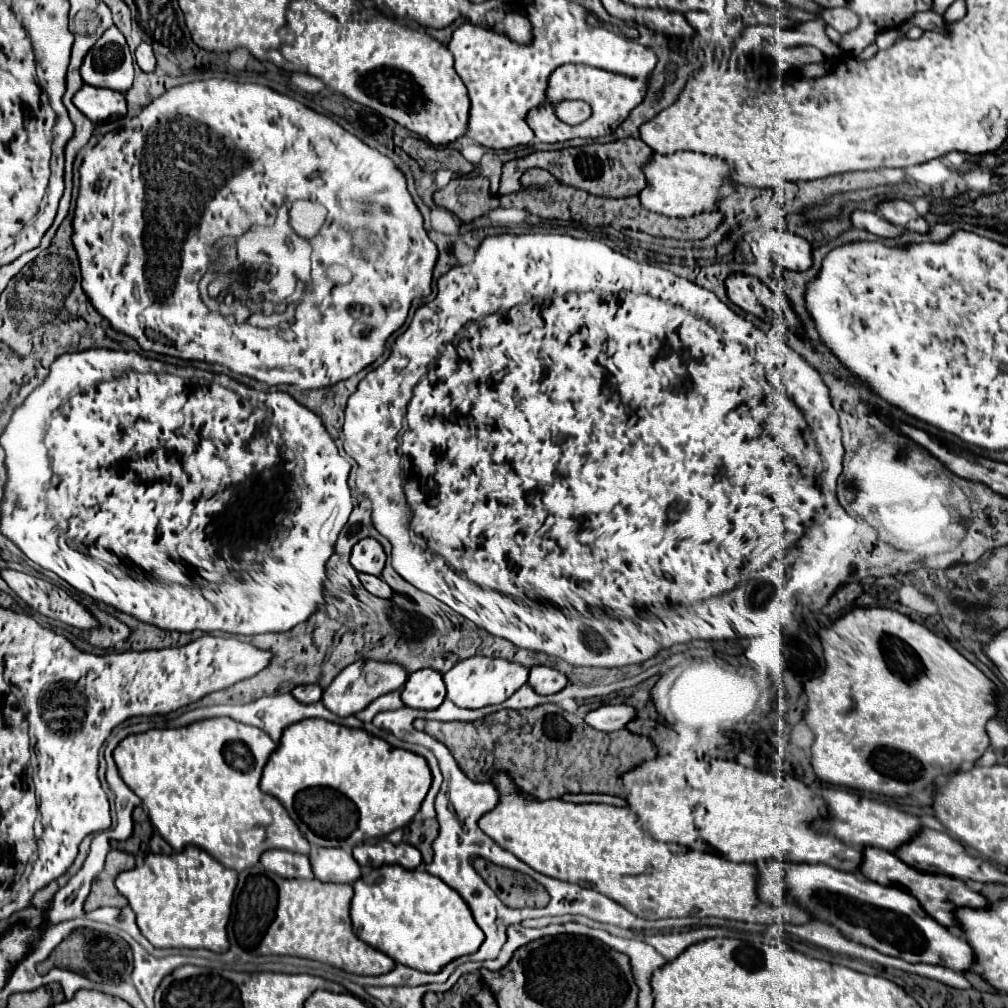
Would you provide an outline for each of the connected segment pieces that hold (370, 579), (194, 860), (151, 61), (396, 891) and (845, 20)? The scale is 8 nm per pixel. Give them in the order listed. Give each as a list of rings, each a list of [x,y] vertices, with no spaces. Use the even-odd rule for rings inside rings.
[[[358,574],[358,578],[360,578],[362,586],[364,586],[370,594],[374,594],[374,596],[378,596],[378,598],[390,598],[390,596],[394,594],[394,592],[390,590],[390,586],[388,586],[382,578],[378,578],[378,576]]]
[[[186,846],[184,852],[176,852],[170,856],[148,854],[142,866],[118,874],[116,888],[122,896],[128,898],[128,904],[136,914],[140,932],[156,948],[206,948],[220,954],[226,952],[230,946],[226,926],[232,912],[230,908],[232,908],[236,882],[238,882],[238,872],[224,868],[218,860],[214,860],[198,846]]]
[[[142,42],[142,44],[136,48],[134,58],[136,58],[136,62],[138,62],[138,66],[140,66],[142,72],[152,72],[154,66],[156,66],[156,58],[154,58],[154,54],[152,54],[152,48],[150,48],[150,44],[146,44],[146,42]]]
[[[384,864],[378,870],[372,870],[366,880],[356,880],[354,884],[354,898],[352,898],[352,930],[354,934],[390,956],[394,962],[410,966],[420,972],[440,972],[448,962],[452,962],[458,956],[472,954],[480,948],[484,940],[484,932],[474,922],[470,906],[464,902],[464,898],[446,886],[440,878],[434,878],[428,872],[418,870],[406,870],[398,868],[396,864]]]
[[[830,8],[830,10],[822,10],[822,12],[820,12],[820,18],[822,18],[828,26],[832,26],[834,30],[838,30],[840,34],[850,32],[850,30],[852,30],[850,24],[856,22],[856,14],[850,12],[848,8]]]

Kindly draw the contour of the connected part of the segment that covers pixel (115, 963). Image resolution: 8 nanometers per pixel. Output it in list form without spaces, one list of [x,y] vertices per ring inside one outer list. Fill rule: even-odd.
[[[74,930],[44,962],[38,964],[38,972],[46,974],[52,968],[68,968],[72,972],[78,972],[92,982],[104,982],[104,984],[118,984],[124,980],[130,980],[132,972],[132,950],[126,940],[122,940],[116,934],[96,932],[96,930]]]

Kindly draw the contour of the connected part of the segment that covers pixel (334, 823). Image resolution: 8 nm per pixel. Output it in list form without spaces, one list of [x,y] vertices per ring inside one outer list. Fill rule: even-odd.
[[[306,718],[288,726],[282,734],[276,750],[264,766],[260,788],[282,802],[310,844],[320,848],[342,848],[346,842],[356,846],[368,838],[380,838],[398,828],[404,828],[420,810],[430,782],[432,774],[422,756],[394,748],[386,740],[376,738],[366,730],[338,726],[322,718]],[[318,798],[322,798],[324,804],[316,804]]]

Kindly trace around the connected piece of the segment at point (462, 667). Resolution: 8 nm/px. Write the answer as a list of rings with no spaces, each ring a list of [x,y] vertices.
[[[472,656],[468,660],[462,660],[456,664],[450,672],[444,674],[444,684],[448,690],[448,696],[458,708],[484,708],[502,704],[506,698],[510,698],[522,684],[528,680],[528,670],[520,664],[510,664],[502,658],[486,658],[486,656]]]

